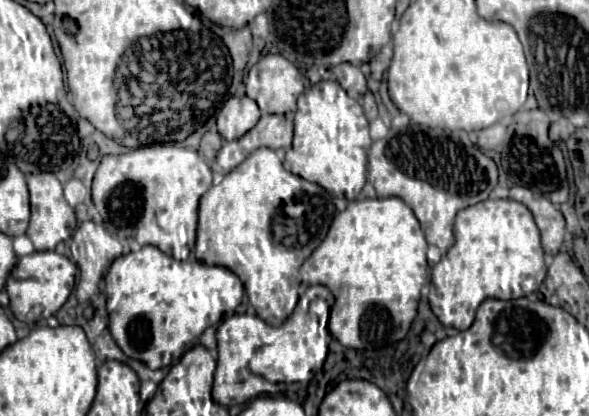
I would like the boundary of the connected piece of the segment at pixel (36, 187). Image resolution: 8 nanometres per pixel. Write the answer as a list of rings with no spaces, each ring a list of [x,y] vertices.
[[[40,172],[28,176],[28,190],[30,190],[30,204],[32,204],[32,218],[26,230],[26,236],[32,240],[36,250],[54,250],[58,242],[70,238],[72,230],[76,228],[76,214],[74,208],[62,196],[62,184],[58,182],[56,174]]]

